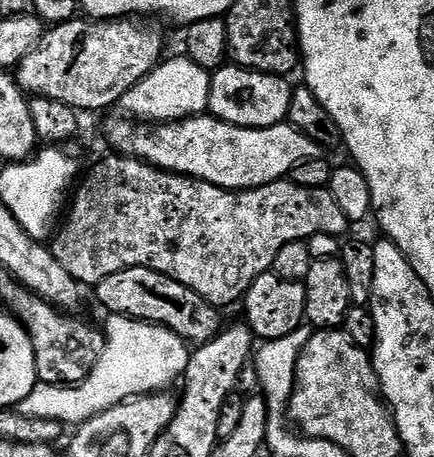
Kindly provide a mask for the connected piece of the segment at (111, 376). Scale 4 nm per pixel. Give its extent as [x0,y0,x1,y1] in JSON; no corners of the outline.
[17,314,192,426]

